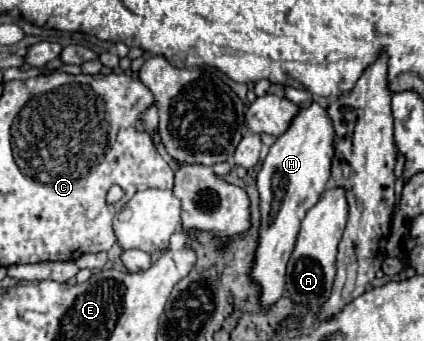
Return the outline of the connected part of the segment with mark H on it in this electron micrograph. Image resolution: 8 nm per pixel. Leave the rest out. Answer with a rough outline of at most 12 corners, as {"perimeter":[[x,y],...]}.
{"perimeter":[[299,108],[257,174],[251,278],[281,298],[299,224],[327,190],[335,130]]}

